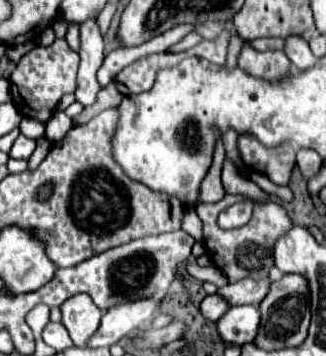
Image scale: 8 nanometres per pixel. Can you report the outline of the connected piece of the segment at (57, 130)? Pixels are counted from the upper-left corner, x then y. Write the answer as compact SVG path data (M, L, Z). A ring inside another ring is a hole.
M56 110L56 112L52 114L52 118L46 122L46 138L48 138L50 142L58 142L60 138L66 136L66 132L68 132L72 126L74 126L74 122L72 122L64 112Z

